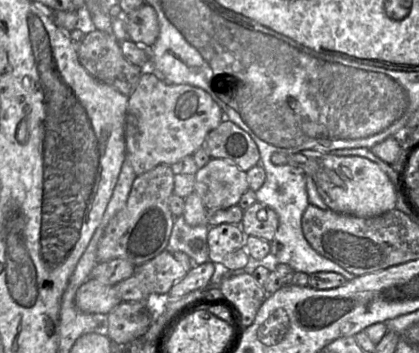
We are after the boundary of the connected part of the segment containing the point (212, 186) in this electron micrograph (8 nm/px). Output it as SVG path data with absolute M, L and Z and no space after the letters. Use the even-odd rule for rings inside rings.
M211 158L194 176L194 191L207 210L238 205L241 196L249 189L247 173L223 159Z

